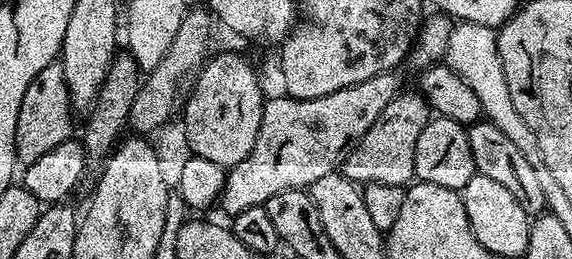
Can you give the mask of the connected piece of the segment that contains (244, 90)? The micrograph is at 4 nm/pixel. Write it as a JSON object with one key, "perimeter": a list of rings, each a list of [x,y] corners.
{"perimeter":[[[216,53],[206,60],[192,91],[185,98],[183,120],[192,156],[232,167],[243,163],[243,159],[251,155],[251,147],[255,147],[263,108],[261,81],[247,58],[237,53]]]}

